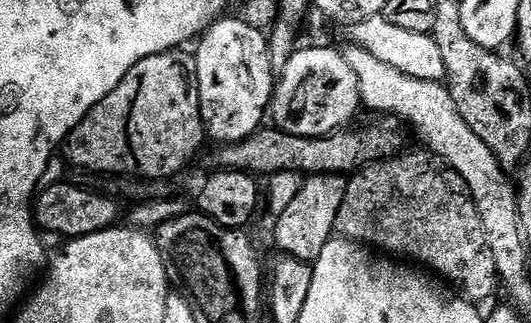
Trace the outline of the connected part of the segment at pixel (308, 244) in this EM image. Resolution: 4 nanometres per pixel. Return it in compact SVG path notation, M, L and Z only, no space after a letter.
M318 174L309 177L290 206L280 213L276 221L276 246L281 255L315 263L330 239L334 236L338 208L342 208L345 179L338 174Z

